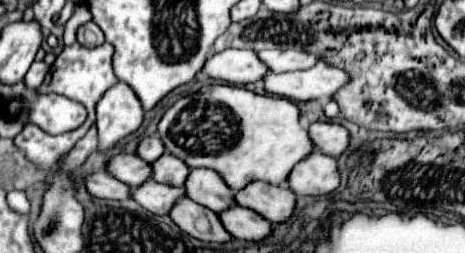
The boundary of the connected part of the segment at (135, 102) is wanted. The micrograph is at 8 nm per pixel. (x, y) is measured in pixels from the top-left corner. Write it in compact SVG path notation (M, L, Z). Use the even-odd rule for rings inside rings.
M118 82L110 88L96 106L98 126L98 152L112 150L120 140L136 132L144 122L144 110L136 92L128 84Z

